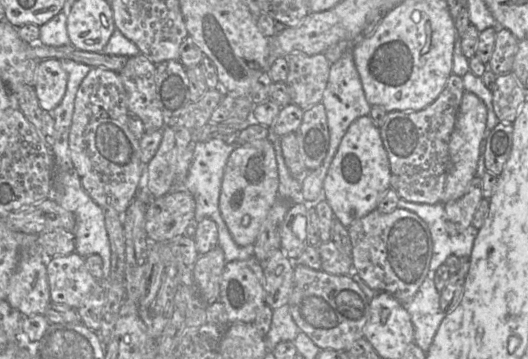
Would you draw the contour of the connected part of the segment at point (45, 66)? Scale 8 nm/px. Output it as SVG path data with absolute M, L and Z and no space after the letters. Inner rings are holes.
M58 59L39 60L34 74L34 89L39 105L45 111L54 110L61 102L68 74Z

